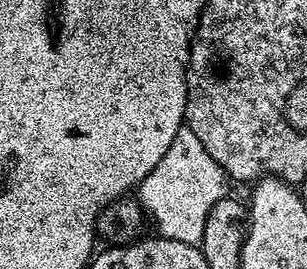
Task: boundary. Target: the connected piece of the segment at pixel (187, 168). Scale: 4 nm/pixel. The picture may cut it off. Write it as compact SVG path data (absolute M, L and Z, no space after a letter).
M185 124L178 129L161 162L139 184L137 200L160 237L200 245L209 211L218 200L228 195L227 184L228 175L209 155L190 126Z

